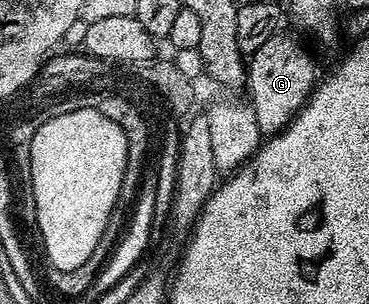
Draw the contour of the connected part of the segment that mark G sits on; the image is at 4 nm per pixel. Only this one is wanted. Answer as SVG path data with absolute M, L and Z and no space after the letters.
M279 31L271 35L271 39L267 39L259 51L247 57L247 97L257 116L262 135L280 133L290 125L293 116L303 108L319 80L317 65L308 47L296 37L296 32L293 33Z

